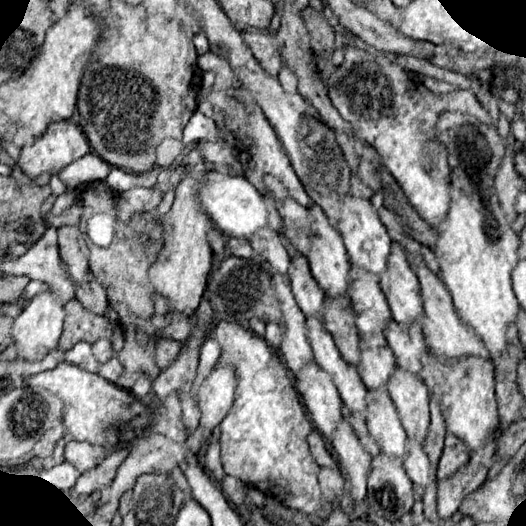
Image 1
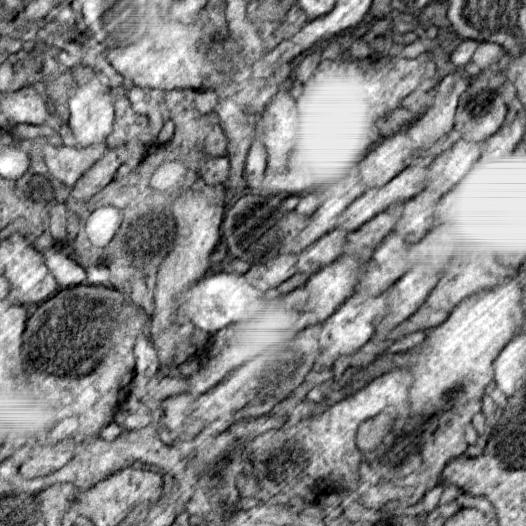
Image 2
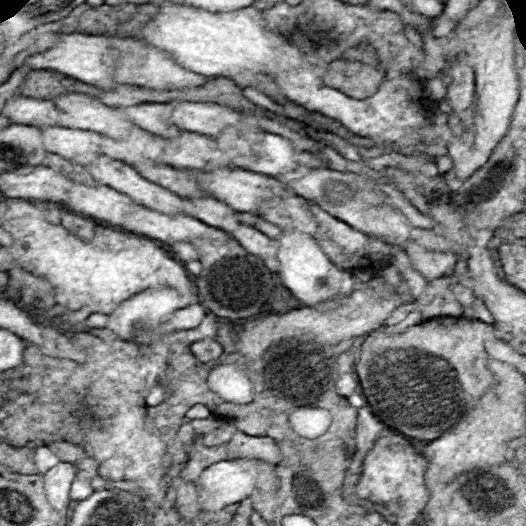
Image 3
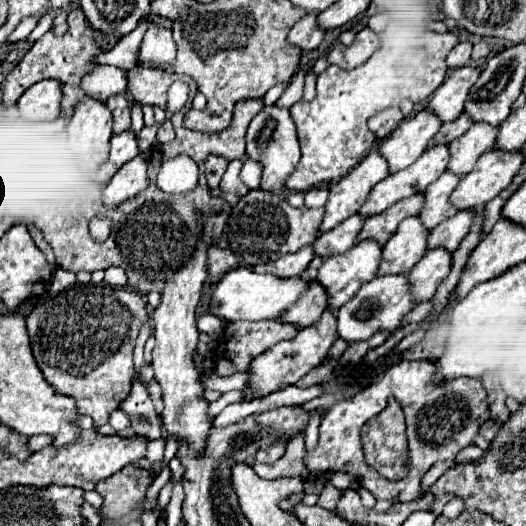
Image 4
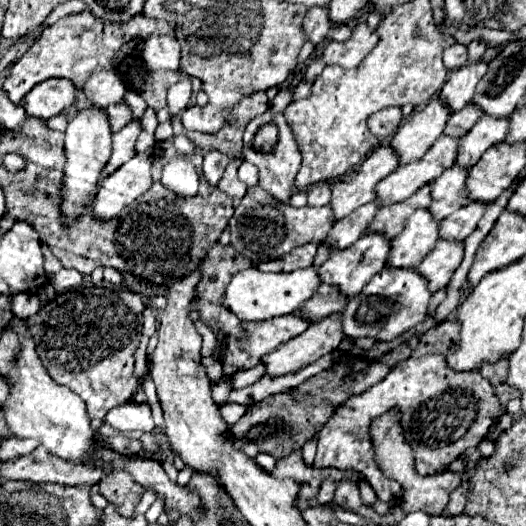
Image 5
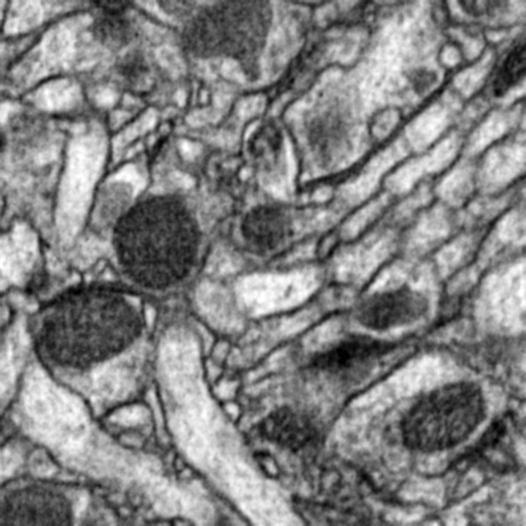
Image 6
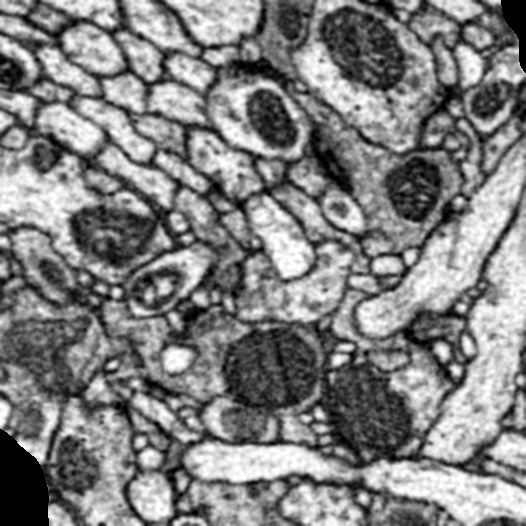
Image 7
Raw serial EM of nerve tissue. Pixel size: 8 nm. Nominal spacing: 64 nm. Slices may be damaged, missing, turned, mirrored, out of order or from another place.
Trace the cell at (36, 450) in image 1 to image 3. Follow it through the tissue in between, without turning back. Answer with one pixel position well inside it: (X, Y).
(115, 468)

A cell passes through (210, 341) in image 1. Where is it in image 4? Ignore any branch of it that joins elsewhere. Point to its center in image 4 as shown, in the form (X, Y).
(251, 174)

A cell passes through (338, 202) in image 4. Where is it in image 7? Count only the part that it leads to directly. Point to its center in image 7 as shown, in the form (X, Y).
(156, 185)

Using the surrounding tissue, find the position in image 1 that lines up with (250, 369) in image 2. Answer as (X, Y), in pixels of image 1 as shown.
(297, 162)

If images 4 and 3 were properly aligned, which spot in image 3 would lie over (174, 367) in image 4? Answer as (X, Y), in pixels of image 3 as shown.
(397, 289)

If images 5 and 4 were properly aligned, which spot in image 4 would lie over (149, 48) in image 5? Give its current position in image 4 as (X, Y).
(149, 48)

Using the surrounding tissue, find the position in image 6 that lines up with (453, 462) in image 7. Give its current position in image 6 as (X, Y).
(21, 394)

